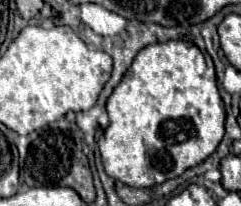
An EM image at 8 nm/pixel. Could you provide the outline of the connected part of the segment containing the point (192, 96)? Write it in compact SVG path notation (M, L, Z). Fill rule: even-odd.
M165 41L147 45L137 53L131 67L107 99L109 125L99 139L105 173L129 187L153 187L179 177L185 169L205 161L221 143L225 133L225 107L217 89L213 63L197 45L187 41Z

